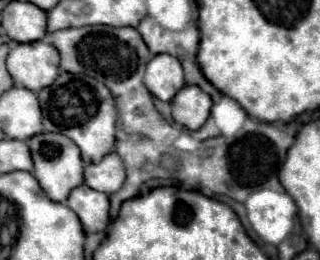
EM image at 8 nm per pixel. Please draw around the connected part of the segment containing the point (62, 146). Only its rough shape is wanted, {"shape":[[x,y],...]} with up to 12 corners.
{"shape":[[63,133],[27,139],[33,177],[65,203],[83,183],[77,145]]}

